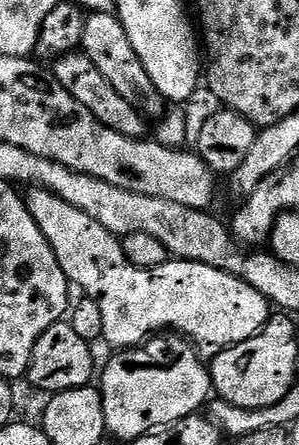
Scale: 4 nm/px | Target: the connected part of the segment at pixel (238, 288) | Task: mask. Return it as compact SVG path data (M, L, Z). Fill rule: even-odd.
M35 187L30 192L25 197L27 209L37 227L41 227L41 235L45 235L49 247L53 247L53 255L57 255L57 263L61 263L61 271L65 271L68 282L74 288L76 285L86 300L97 303L97 308L101 310L102 340L108 341L112 350L131 349L134 345L142 345L149 337L170 331L186 337L204 358L210 359L231 345L245 343L257 335L273 315L273 306L265 295L261 295L261 291L223 269L178 259L168 259L161 267L152 269L133 267L133 263L125 259L122 240L105 231L97 219L89 219L85 211L77 211L77 207L65 203L65 199L48 189Z

